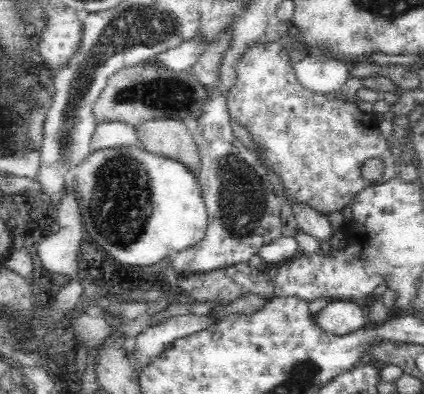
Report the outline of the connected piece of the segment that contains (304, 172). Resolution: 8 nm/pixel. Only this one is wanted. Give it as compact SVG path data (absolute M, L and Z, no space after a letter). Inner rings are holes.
M267 42L258 44L255 47L252 47L246 54L242 54L240 58L236 59L234 62L234 72L235 72L235 80L232 83L232 88L228 90L228 98L226 98L227 108L229 110L229 115L231 116L231 120L238 120L246 130L252 136L252 140L259 150L259 154L261 154L260 162L264 162L267 164L274 172L282 179L282 184L285 188L285 194L287 196L287 200L289 205L292 206L294 203L306 203L306 205L314 208L314 210L322 213L322 215L329 216L333 212L341 212L342 208L346 206L348 203L352 203L352 200L356 198L357 194L372 186L373 184L377 184L378 182L388 182L392 180L394 177L398 176L397 174L397 166L394 165L394 159L392 153L390 152L390 148L387 145L386 138L380 133L379 130L372 126L368 126L368 120L370 116L364 114L358 106L355 104L350 104L350 102L342 102L338 100L338 97L335 100L328 101L325 94L316 93L312 90L308 90L298 82L296 79L296 75L294 74L294 65L290 64L290 52L295 47L280 47L280 44L277 42ZM368 158L382 158L384 161L385 167L383 173L381 174L381 178L376 182L366 181L362 174L360 173L360 168L362 168L362 164L364 164L365 160Z

